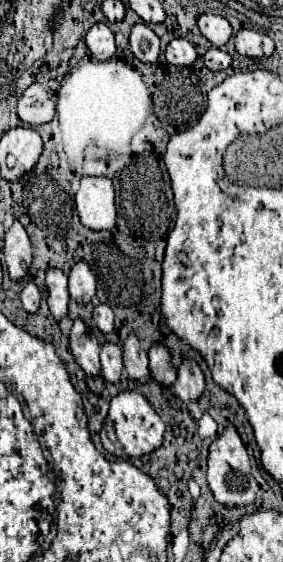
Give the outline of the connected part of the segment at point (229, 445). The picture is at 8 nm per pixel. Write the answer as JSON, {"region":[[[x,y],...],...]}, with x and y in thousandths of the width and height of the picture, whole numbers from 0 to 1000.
{"region":[[[806,760],[749,792],[735,810],[735,863],[756,877],[756,888],[799,902],[883,899],[905,888],[905,852],[890,849],[883,817],[869,795],[827,760]]]}

